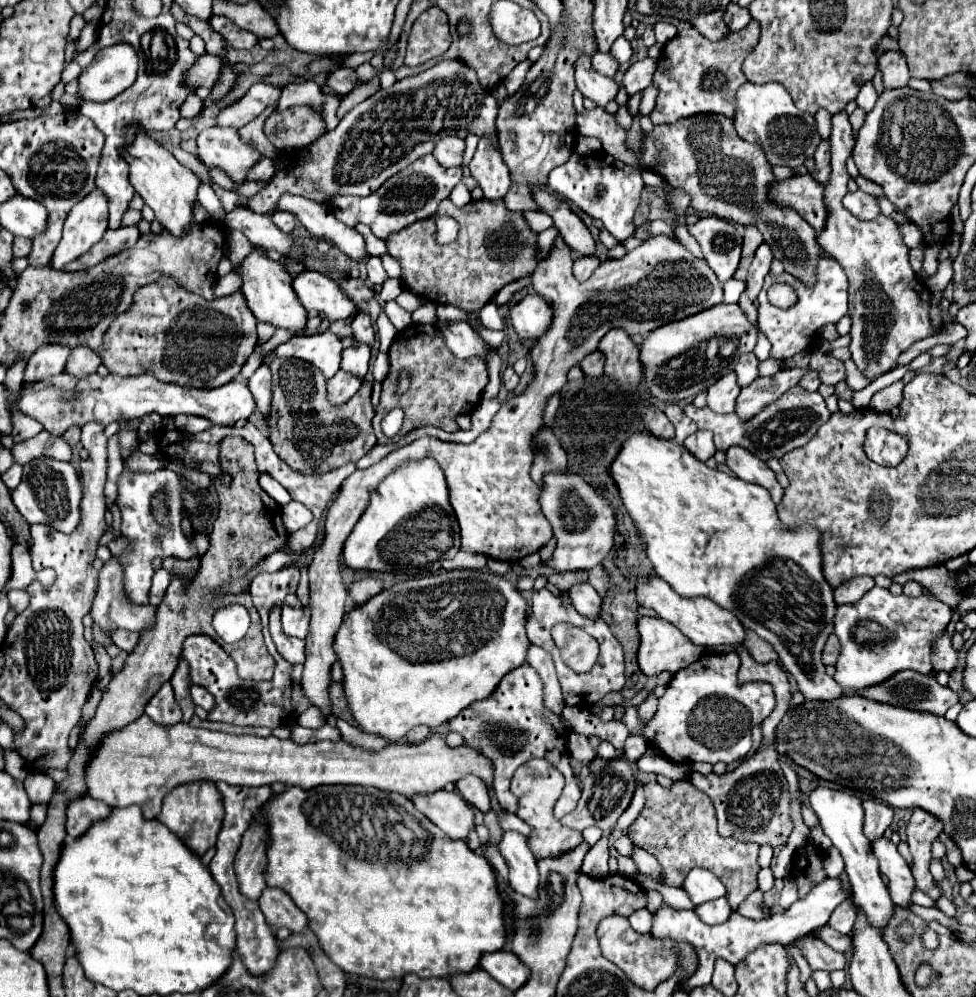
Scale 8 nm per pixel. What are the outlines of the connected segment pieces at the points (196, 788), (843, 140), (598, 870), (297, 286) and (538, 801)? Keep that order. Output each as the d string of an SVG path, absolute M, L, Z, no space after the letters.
M194 781L194 783L182 783L174 787L162 801L162 811L158 813L158 821L162 821L168 829L172 829L176 835L180 835L186 845L198 853L204 855L210 847L214 847L218 831L222 827L222 795L218 795L218 789L210 781Z
M842 111L832 117L830 131L830 151L832 151L832 173L824 187L828 203L828 223L826 229L818 233L818 245L828 251L846 271L850 281L850 305L848 315L852 317L852 361L868 377L876 379L896 367L896 359L918 339L934 335L930 325L928 307L930 291L922 285L908 263L908 247L902 241L898 225L890 217L876 217L874 221L862 221L854 217L842 205L842 195L848 191L846 183L850 179L846 171L846 159L854 147L852 127L848 115Z
M609 836L600 839L586 855L584 865L582 865L582 873L594 879L604 879L608 877L608 849L610 849Z
M304 271L294 277L294 291L300 303L314 313L324 313L328 321L340 321L354 317L358 307L330 277L316 271Z
M532 759L528 763L524 763L522 767L518 767L518 771L514 773L510 791L516 795L518 799L518 811L516 815L526 821L530 825L530 835L528 835L528 847L534 853L536 859L544 859L544 857L558 857L564 851L574 849L576 845L582 843L582 833L564 827L558 819L554 819L552 811L554 811L554 803L558 801L558 795L562 793L564 787L564 777L562 773L552 767L546 759Z

